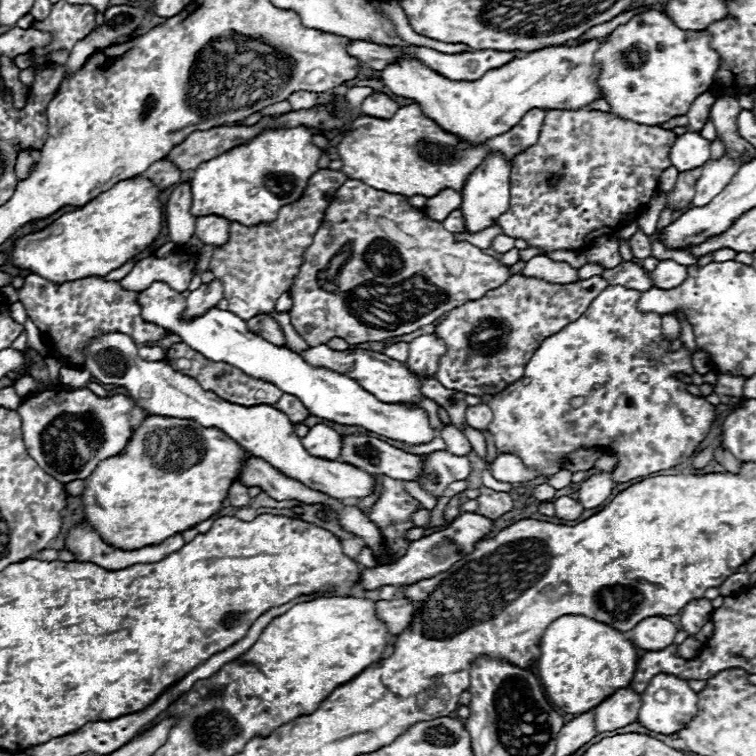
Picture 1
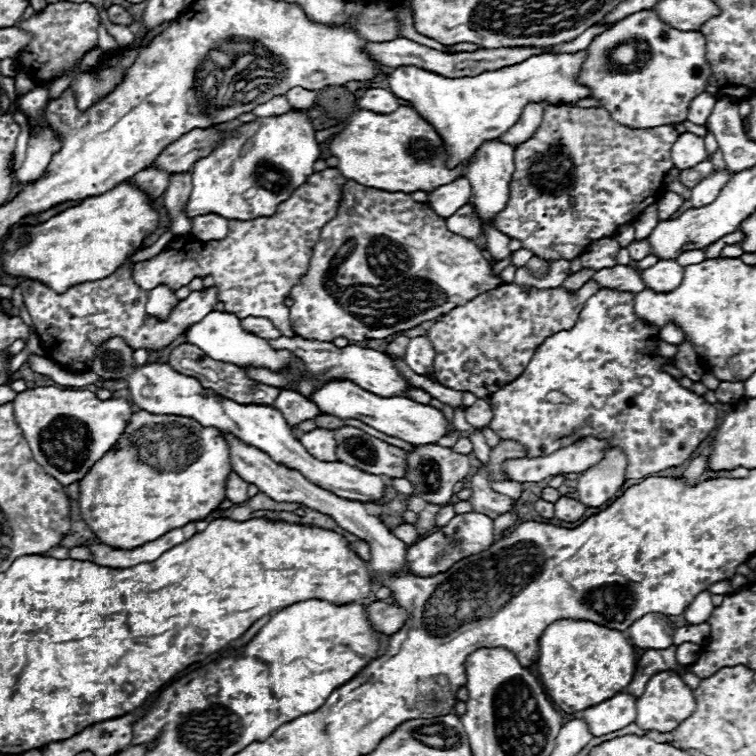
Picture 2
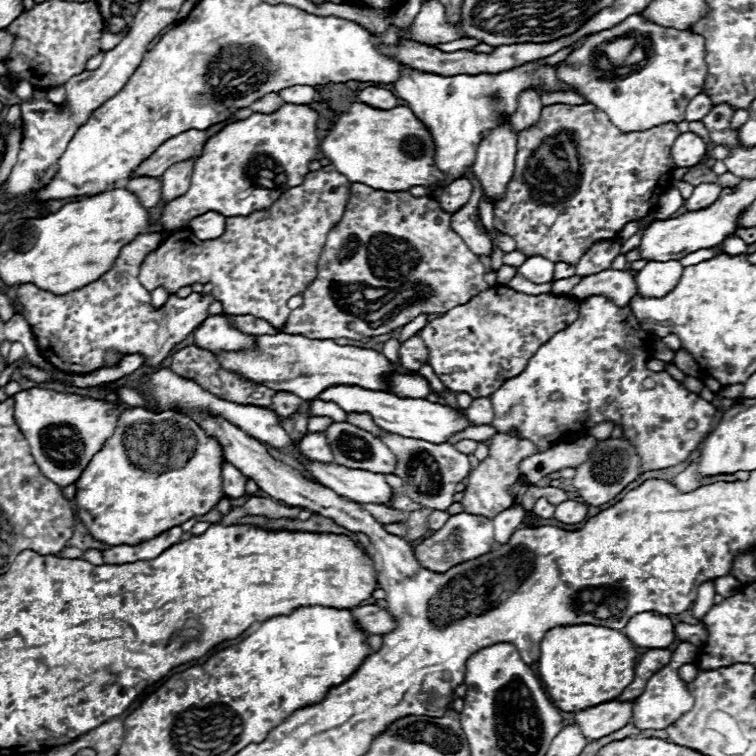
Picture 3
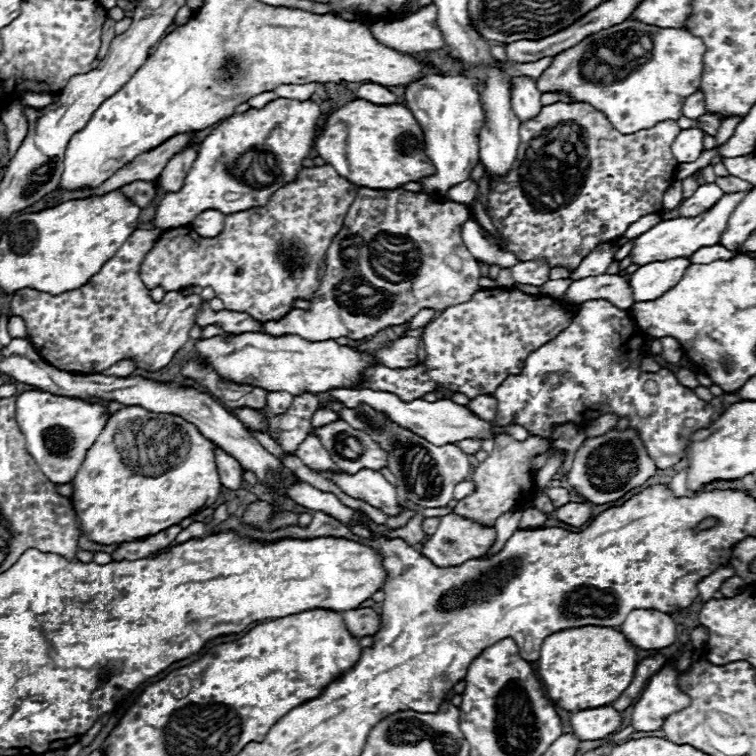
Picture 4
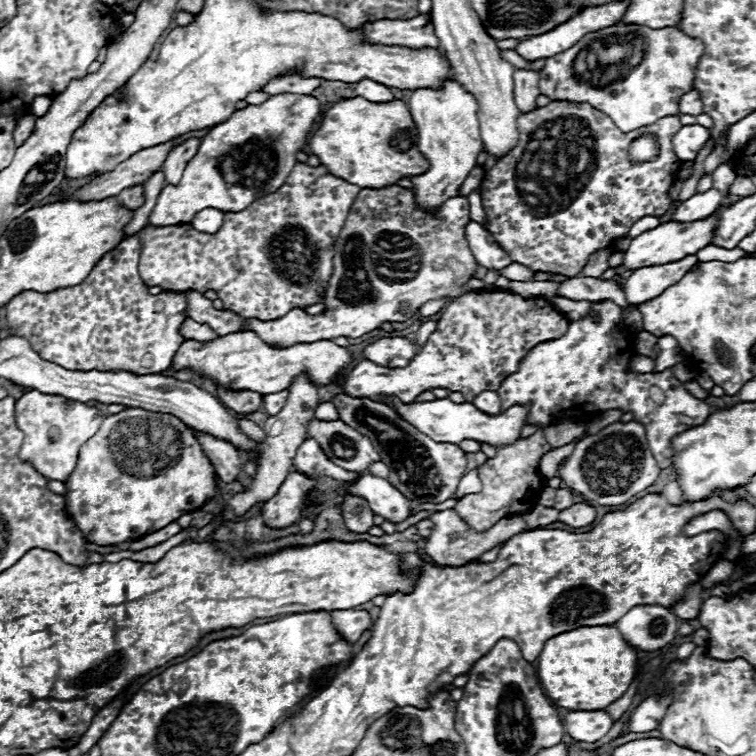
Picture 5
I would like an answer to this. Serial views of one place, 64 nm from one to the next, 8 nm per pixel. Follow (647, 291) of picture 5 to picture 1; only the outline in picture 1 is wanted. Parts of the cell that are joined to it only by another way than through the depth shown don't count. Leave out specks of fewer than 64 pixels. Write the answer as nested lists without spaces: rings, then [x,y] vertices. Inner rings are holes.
[[[664,260],[656,266],[654,272],[650,272],[650,276],[652,276],[656,288],[670,290],[670,288],[676,288],[678,284],[682,284],[686,280],[688,268],[674,262],[674,260]]]

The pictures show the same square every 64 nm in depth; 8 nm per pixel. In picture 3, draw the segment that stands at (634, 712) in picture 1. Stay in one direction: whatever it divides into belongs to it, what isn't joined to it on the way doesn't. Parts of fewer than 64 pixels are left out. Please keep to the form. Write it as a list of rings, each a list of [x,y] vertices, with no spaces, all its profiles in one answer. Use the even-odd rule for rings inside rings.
[[[610,700],[606,704],[598,704],[594,708],[586,708],[578,712],[574,722],[580,724],[582,734],[588,740],[596,740],[630,724],[630,718],[634,714],[632,706],[634,706],[632,702]]]

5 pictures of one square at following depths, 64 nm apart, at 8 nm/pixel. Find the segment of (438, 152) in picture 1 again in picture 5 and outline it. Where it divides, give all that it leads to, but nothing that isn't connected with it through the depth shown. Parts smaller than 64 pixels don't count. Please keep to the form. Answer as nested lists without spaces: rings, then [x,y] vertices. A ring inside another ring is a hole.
[[[514,70],[514,102],[518,104],[520,114],[532,112],[536,106],[536,98],[540,96],[538,88],[538,72],[530,70]],[[356,96],[334,104],[324,114],[320,128],[312,134],[308,148],[330,174],[360,188],[392,186],[400,178],[418,176],[430,168],[418,150],[418,130],[402,100],[376,104]]]

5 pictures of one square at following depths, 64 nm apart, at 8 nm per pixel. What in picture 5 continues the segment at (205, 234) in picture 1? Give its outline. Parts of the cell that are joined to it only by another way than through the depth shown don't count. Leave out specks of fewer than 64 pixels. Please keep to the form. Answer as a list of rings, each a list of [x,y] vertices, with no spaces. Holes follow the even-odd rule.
[[[204,208],[200,210],[194,220],[190,222],[194,230],[198,232],[206,232],[206,234],[214,234],[220,230],[222,226],[222,220],[224,220],[224,212],[216,210],[216,208]]]

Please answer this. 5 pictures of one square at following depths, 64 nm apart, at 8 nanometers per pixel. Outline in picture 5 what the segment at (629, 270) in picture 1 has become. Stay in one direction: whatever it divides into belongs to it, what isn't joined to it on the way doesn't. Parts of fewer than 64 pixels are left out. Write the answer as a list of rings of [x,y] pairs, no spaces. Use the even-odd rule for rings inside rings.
[[[574,276],[560,284],[558,296],[564,296],[568,300],[612,300],[620,308],[628,308],[626,292],[616,280],[604,280],[604,278],[586,278],[586,276]]]

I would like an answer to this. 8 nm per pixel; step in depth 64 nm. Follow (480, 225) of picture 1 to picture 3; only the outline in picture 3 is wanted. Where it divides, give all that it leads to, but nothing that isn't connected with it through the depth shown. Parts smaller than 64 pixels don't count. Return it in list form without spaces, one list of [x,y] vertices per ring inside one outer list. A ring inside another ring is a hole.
[[[504,124],[480,142],[474,164],[466,168],[466,172],[480,182],[482,194],[490,198],[492,204],[506,196],[506,186],[514,174],[514,156],[516,134],[510,130],[510,124]]]

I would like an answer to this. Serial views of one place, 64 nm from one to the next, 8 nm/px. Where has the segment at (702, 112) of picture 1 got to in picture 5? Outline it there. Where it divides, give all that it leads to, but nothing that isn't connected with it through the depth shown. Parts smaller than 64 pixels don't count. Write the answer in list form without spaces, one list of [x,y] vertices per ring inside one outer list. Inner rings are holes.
[[[692,90],[692,92],[682,96],[682,100],[680,100],[680,112],[682,114],[690,114],[690,116],[702,114],[702,100],[700,100],[700,94],[696,90]]]

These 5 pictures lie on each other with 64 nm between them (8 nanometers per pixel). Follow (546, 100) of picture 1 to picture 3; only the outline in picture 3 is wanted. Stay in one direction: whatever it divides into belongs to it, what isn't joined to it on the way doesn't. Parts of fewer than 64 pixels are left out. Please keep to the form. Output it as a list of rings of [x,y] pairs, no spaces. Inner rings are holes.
[[[534,60],[534,62],[526,62],[518,68],[512,68],[512,70],[504,70],[504,72],[498,72],[498,74],[476,74],[476,76],[468,76],[468,74],[458,74],[458,76],[436,76],[436,74],[430,74],[430,72],[418,72],[418,70],[402,70],[400,72],[400,78],[394,82],[394,88],[396,88],[396,96],[406,100],[410,110],[418,116],[418,120],[422,120],[432,138],[434,138],[434,144],[436,144],[436,166],[446,174],[446,180],[438,186],[446,186],[450,184],[452,180],[464,176],[464,170],[474,162],[474,156],[476,156],[476,148],[478,144],[482,142],[482,136],[488,136],[490,134],[490,128],[496,128],[500,124],[502,118],[510,118],[516,108],[518,108],[518,96],[524,92],[524,90],[530,90],[534,88],[536,92],[544,94],[544,92],[570,92],[574,88],[566,88],[566,84],[562,84],[558,78],[556,78],[556,66],[542,66],[540,60]]]

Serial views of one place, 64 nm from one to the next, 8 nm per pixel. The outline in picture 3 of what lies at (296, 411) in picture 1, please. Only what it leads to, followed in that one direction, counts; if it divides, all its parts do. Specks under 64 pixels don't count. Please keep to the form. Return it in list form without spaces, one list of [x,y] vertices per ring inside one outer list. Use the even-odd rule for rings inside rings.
[[[276,392],[272,398],[272,410],[282,416],[282,418],[290,418],[294,412],[298,412],[298,408],[304,404],[302,398],[294,396],[292,392]],[[316,400],[316,416],[328,416],[328,418],[334,418],[336,422],[346,420],[346,414],[336,404],[322,402],[322,400]]]

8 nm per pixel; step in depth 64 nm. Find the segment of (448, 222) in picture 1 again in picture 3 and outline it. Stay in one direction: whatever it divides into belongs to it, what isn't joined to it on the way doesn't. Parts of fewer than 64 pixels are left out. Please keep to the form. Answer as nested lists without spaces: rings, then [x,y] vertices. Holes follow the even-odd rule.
[[[467,174],[466,177],[473,185],[472,198],[450,218],[450,226],[454,228],[454,232],[458,232],[462,236],[462,240],[470,246],[472,252],[476,252],[478,256],[490,256],[490,240],[488,234],[480,222],[480,214],[478,214],[478,204],[482,198],[480,192],[480,182],[474,176]]]

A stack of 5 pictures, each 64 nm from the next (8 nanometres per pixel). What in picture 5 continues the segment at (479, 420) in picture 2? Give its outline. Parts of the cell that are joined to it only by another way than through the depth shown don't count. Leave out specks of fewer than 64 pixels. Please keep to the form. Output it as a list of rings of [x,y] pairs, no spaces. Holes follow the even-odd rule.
[[[480,392],[474,402],[476,408],[482,408],[482,412],[490,412],[490,416],[496,416],[500,412],[500,396],[498,392]]]

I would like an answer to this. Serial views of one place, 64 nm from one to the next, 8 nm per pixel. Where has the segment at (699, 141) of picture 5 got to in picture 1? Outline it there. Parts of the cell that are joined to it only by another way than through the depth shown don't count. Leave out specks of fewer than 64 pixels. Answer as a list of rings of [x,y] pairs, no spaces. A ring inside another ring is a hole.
[[[686,132],[678,136],[670,150],[670,162],[678,172],[700,168],[708,160],[710,160],[708,142],[698,132]]]

